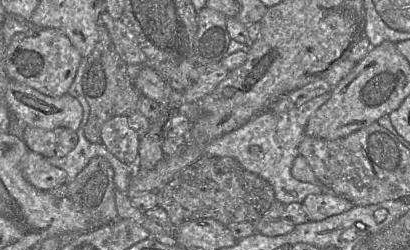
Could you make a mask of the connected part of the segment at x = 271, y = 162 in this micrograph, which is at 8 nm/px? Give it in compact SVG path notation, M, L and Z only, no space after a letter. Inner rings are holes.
M326 92L284 113L265 110L240 128L211 141L205 148L205 155L234 158L243 168L270 183L276 200L285 205L293 202L302 203L308 195L323 193L321 186L295 179L291 174L291 167L295 158L300 155L299 144L306 135L305 128L308 120L329 100L330 95L330 92ZM252 145L260 146L260 152L252 153L250 151Z

